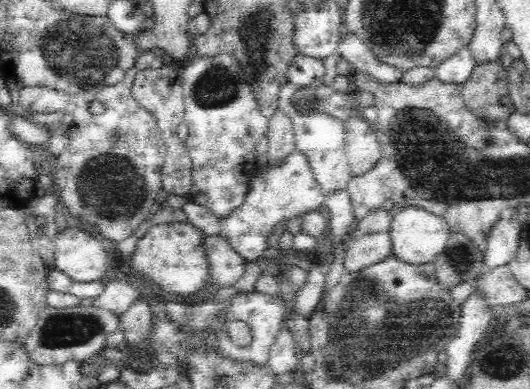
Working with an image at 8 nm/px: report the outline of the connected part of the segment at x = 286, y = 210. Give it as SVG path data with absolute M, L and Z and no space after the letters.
M294 150L294 154L282 166L268 169L266 174L257 174L252 180L252 188L248 190L247 201L228 217L215 217L210 208L188 200L179 209L189 224L196 226L207 237L224 239L230 249L244 258L246 263L250 263L264 258L274 226L281 220L294 219L313 210L318 211L322 204L321 186L313 177L307 158Z

